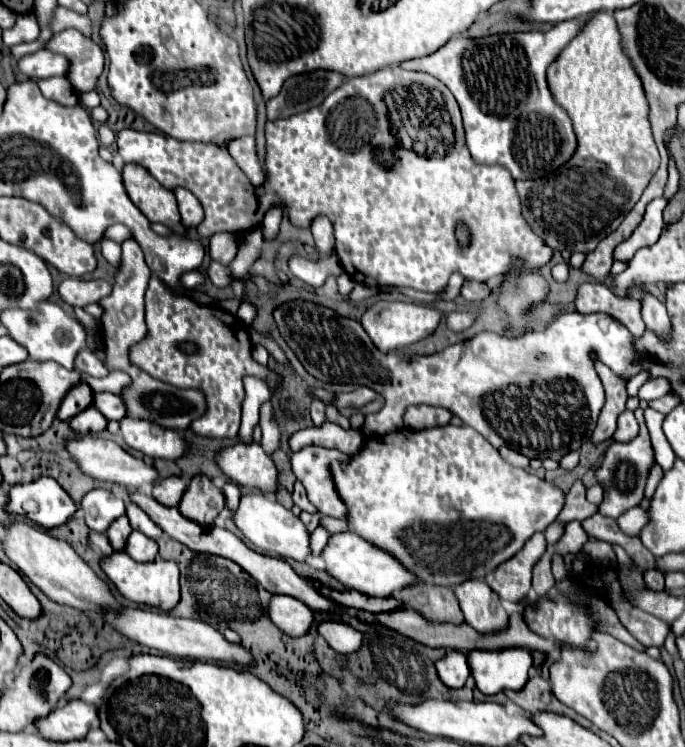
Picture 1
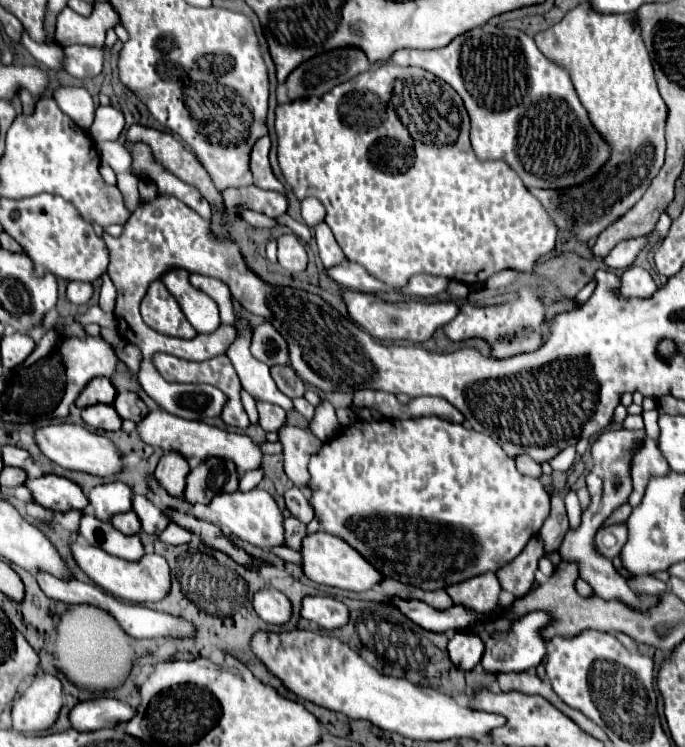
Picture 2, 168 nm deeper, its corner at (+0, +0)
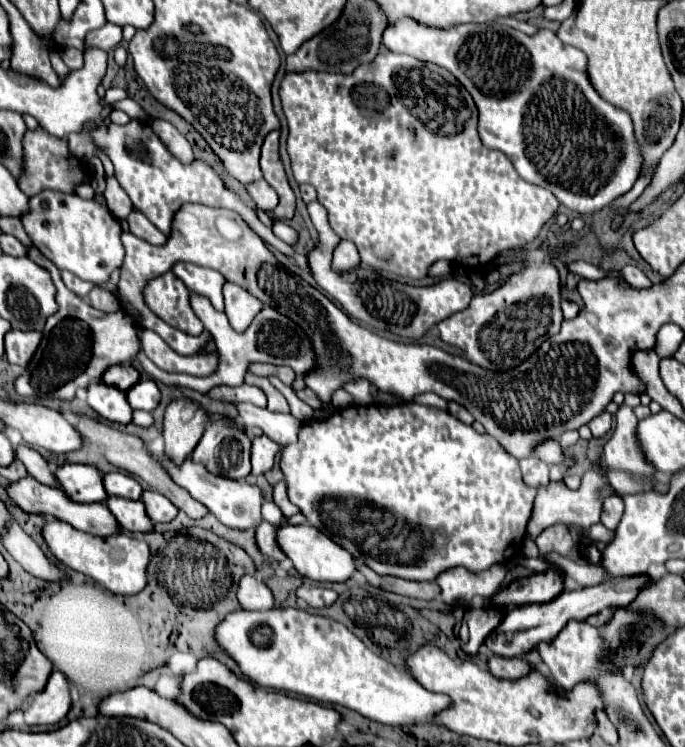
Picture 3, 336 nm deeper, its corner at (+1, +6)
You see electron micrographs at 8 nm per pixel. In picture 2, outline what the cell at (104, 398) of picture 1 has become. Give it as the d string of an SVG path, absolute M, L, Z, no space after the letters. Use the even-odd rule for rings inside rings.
M120 391L112 403L112 407L116 409L116 413L122 417L122 419L130 419L134 423L138 423L140 419L144 419L144 415L148 413L144 401L136 395L136 393L130 393L130 391Z

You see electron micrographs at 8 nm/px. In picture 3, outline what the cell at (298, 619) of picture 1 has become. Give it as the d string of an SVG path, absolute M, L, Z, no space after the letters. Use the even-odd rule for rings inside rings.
M243 575L243 579L239 579L237 599L241 609L247 611L267 611L275 605L271 589L261 579L251 575Z

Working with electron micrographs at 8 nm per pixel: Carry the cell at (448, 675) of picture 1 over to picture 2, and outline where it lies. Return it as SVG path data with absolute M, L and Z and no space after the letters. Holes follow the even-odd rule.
M456 633L448 643L448 655L450 661L462 669L470 671L480 663L480 657L484 653L484 643L474 633Z

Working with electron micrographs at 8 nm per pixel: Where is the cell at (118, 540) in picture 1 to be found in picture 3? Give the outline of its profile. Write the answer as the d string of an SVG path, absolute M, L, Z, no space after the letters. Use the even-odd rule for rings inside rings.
M109 497L107 499L109 511L115 515L119 525L125 531L139 531L147 533L153 529L151 519L147 519L147 511L143 507L143 501L131 501L131 499L119 499L119 497Z

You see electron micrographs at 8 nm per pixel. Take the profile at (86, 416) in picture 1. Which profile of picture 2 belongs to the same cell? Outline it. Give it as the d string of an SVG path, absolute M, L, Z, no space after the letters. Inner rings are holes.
M92 405L82 409L82 419L86 425L102 431L118 431L122 425L122 419L116 415L112 405Z

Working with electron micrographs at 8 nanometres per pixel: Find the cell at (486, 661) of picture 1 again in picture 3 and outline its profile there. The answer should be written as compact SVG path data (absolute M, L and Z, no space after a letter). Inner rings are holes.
M635 575L635 577L615 577L609 581L603 581L595 587L585 587L585 589L577 589L577 591L563 591L559 597L555 597L551 603L541 603L541 605L523 605L523 607L513 607L507 611L507 617L503 621L503 631L513 631L515 637L511 639L509 645L503 643L491 643L493 649L497 649L495 653L505 655L505 657L515 657L521 653L531 651L539 641L551 641L557 631L561 631L565 627L565 623L569 619L587 619L589 615L601 613L603 609L619 609L619 607L627 607L643 587L649 587L653 581L649 575Z

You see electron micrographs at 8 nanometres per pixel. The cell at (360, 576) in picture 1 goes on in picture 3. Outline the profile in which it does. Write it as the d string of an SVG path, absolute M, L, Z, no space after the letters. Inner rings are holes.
M301 523L295 527L281 525L277 543L279 543L279 549L293 561L293 567L297 569L297 573L313 581L345 581L355 571L355 561L349 555L349 551L343 551L343 547L327 539L323 533L319 533L319 529L315 529L309 523Z

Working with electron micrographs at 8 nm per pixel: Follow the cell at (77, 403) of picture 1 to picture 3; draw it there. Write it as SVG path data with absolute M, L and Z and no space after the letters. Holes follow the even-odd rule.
M115 365L115 367L109 367L103 375L103 381L107 385L115 385L117 389L131 389L137 381L139 381L141 373L135 365Z

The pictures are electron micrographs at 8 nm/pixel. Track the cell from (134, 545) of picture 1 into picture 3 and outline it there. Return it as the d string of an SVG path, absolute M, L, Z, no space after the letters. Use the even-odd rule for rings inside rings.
M29 475L11 483L11 485L7 485L5 491L7 491L9 499L17 507L21 507L25 513L37 513L37 515L61 519L61 521L69 523L71 527L75 527L77 531L85 531L85 533L91 533L91 535L97 535L97 537L109 537L115 531L119 531L119 525L115 523L115 517L111 515L111 511L107 511L105 503L77 503L77 501L71 501L59 487L41 485L35 479L31 479Z

